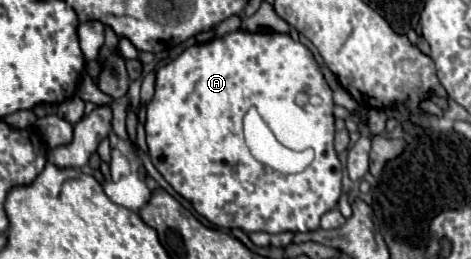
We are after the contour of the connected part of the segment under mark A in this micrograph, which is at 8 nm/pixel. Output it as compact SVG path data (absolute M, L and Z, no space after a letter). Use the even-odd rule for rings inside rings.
M238 29L220 39L192 45L172 63L158 69L156 93L146 107L148 155L174 191L188 199L200 215L218 227L238 227L246 233L314 231L320 227L320 217L334 209L342 195L342 165L334 151L332 109L332 89L324 81L320 65L306 45L274 31L250 33ZM250 107L260 111L260 117L272 133L276 133L280 143L292 143L294 149L312 147L316 151L316 159L304 173L282 175L250 155L242 135L242 117Z

